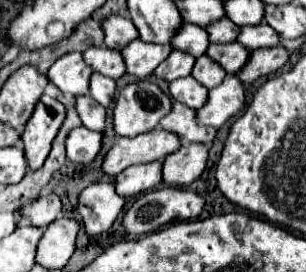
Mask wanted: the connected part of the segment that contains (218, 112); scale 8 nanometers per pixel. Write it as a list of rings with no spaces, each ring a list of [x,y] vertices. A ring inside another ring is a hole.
[[[226,75],[220,87],[210,89],[208,101],[196,111],[202,125],[220,127],[244,107],[244,83],[236,75]]]

